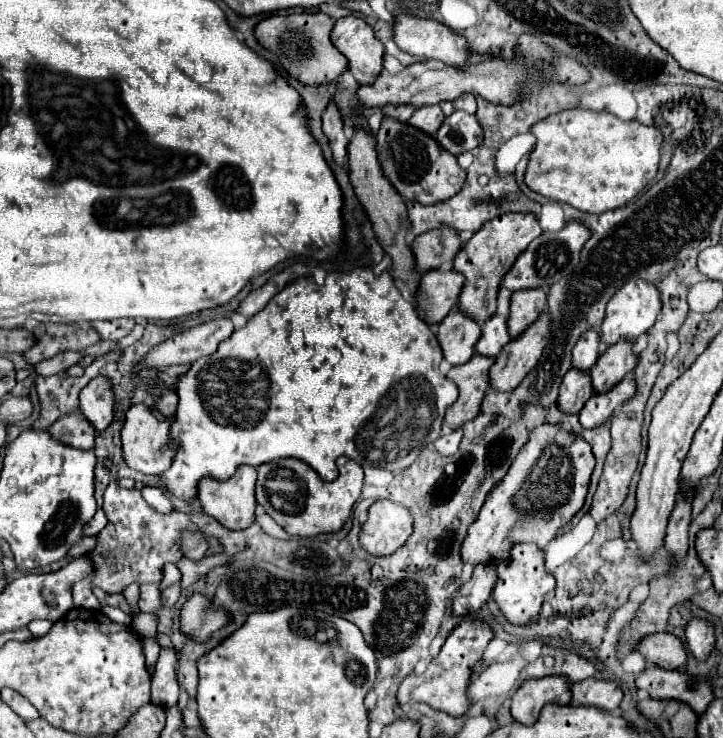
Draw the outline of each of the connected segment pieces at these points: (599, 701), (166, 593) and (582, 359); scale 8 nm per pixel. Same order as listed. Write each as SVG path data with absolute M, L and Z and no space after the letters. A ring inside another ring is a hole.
M582 679L572 685L572 701L570 705L586 705L598 707L612 713L622 699L622 691L612 681L598 681L598 679ZM618 693L618 703L616 703Z
M179 581L176 584L167 587L167 589L162 592L162 606L172 607L178 601L180 594L181 589Z
M598 329L586 331L578 339L578 343L574 345L574 351L572 351L572 367L578 369L578 371L590 371L590 367L598 359L598 351L600 351Z

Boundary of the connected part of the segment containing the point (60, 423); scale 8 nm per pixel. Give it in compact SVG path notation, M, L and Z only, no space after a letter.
M68 413L60 417L52 427L48 427L48 431L56 441L62 441L66 445L80 447L80 449L94 447L96 429L90 425L90 421L86 421L78 413Z

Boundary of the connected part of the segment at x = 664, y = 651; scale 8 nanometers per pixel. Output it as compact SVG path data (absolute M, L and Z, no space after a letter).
M652 633L640 639L636 651L644 655L644 659L662 669L678 669L686 663L686 651L682 641L670 633Z

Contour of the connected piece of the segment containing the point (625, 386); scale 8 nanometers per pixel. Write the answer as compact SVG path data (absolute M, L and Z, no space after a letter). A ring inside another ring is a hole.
M624 377L608 393L590 397L580 411L580 425L584 429L594 429L594 427L604 425L622 403L626 403L628 399L634 397L634 393L636 393L636 379Z

